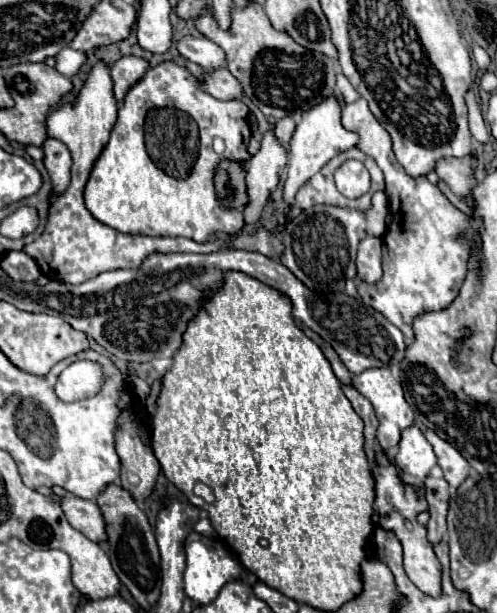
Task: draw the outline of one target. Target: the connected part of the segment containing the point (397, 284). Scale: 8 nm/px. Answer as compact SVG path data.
M365 99L343 107L341 123L359 135L359 149L373 157L385 175L385 195L391 201L393 223L387 225L383 241L383 277L377 283L359 283L357 291L365 305L373 307L401 333L413 341L413 319L427 311L441 311L457 297L470 257L469 217L449 203L449 199L427 181L409 177L391 151L391 137L373 117Z

